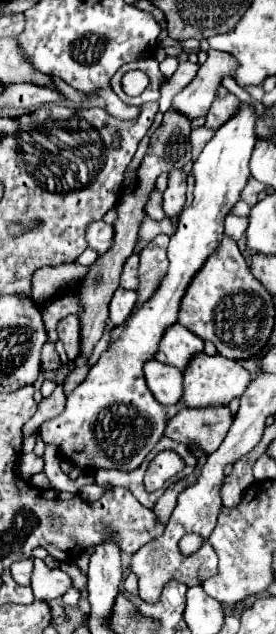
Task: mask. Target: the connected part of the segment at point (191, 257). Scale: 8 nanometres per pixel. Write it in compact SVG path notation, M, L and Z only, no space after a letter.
M241 104L227 124L223 124L205 144L193 164L193 204L181 212L179 228L169 244L167 278L149 302L137 308L115 346L101 354L97 364L91 366L87 378L67 396L65 412L41 424L41 438L49 444L57 444L61 456L79 464L85 472L93 472L95 468L117 468L123 472L135 470L165 430L167 414L145 384L143 364L155 356L163 332L175 324L181 296L191 278L221 242L223 220L239 200L239 192L251 176L249 158L257 140L255 120L257 114L253 106Z

